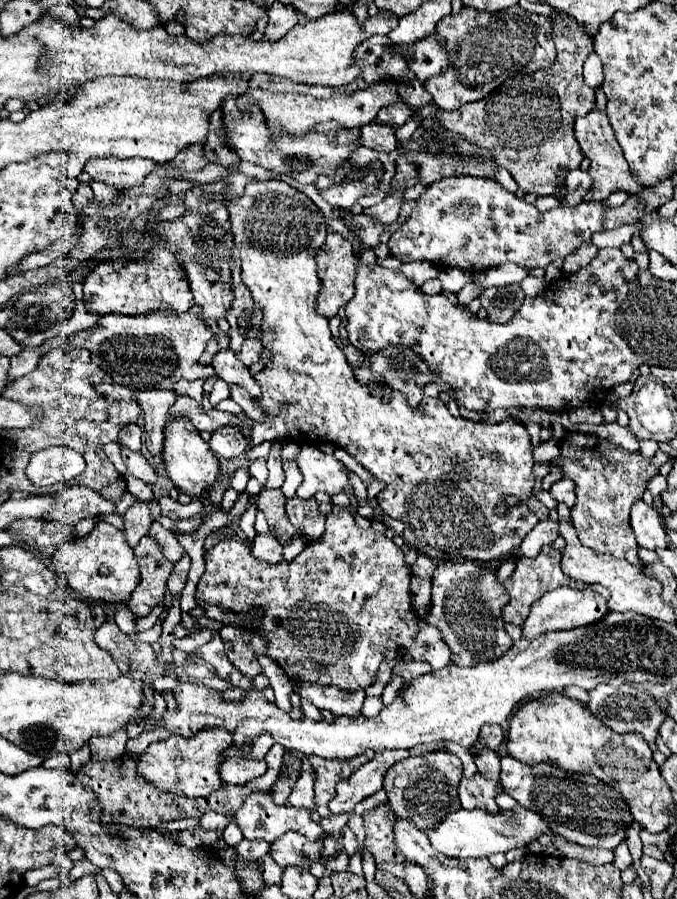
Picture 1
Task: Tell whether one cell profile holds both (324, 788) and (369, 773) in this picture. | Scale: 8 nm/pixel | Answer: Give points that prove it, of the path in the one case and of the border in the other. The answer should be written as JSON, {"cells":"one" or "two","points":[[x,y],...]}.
{"cells":"two","points":[[327,805],[336,795],[338,782],[349,778],[357,769],[360,769],[364,764],[372,760],[375,756],[375,751]]}

